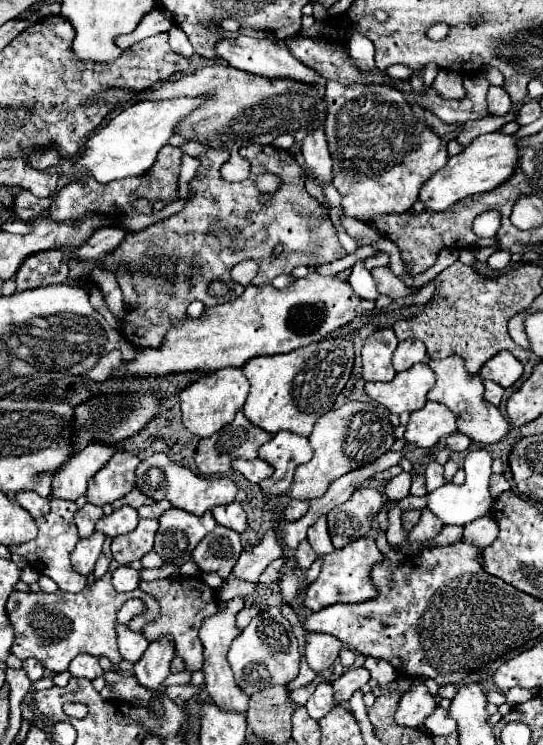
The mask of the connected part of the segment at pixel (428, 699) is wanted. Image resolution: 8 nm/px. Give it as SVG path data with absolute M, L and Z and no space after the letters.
M419 685L413 691L407 691L397 707L395 721L397 725L403 727L413 727L413 729L423 729L425 719L437 709L435 697L427 691L425 685Z

